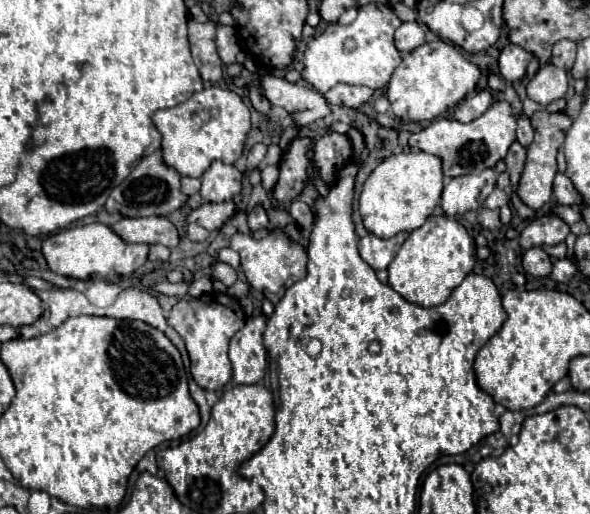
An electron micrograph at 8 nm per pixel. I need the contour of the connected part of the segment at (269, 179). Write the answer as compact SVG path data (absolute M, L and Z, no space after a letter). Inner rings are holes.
M278 165L266 166L263 171L261 171L261 177L263 177L263 187L265 190L269 191L274 188L279 177L279 167Z

